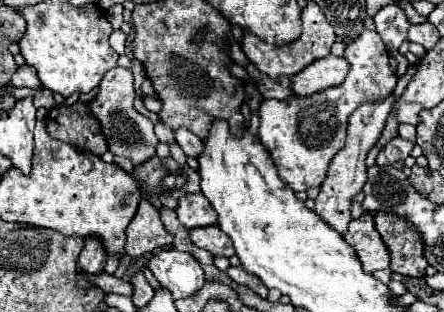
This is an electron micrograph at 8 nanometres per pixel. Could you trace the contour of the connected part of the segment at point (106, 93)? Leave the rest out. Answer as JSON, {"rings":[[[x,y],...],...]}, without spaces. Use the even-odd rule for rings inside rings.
{"rings":[[[115,67],[105,73],[105,77],[99,85],[99,93],[91,101],[91,113],[101,121],[103,133],[109,143],[109,151],[113,155],[129,157],[133,161],[133,165],[141,165],[143,161],[147,161],[149,157],[155,155],[155,147],[157,147],[159,139],[153,133],[153,123],[145,115],[141,115],[133,109],[133,97],[135,97],[135,89],[133,89],[131,69]]]}

